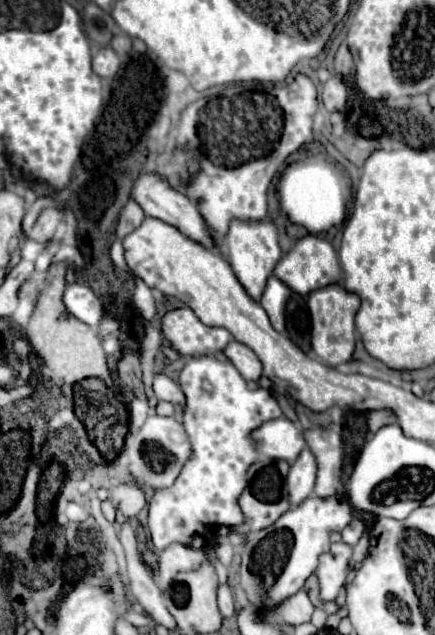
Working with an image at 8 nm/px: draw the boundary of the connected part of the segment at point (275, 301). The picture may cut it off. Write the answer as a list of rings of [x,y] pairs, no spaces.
[[[272,275],[268,279],[266,291],[264,291],[262,301],[260,301],[260,305],[268,313],[274,329],[280,331],[280,333],[286,333],[286,327],[284,327],[284,309],[286,309],[286,301],[290,299],[290,295],[292,295],[292,289],[286,283],[282,283],[278,277]]]

